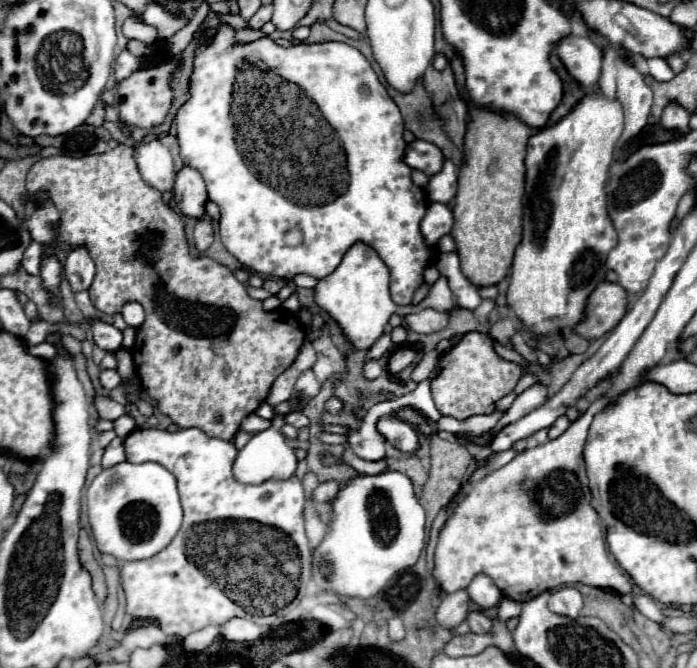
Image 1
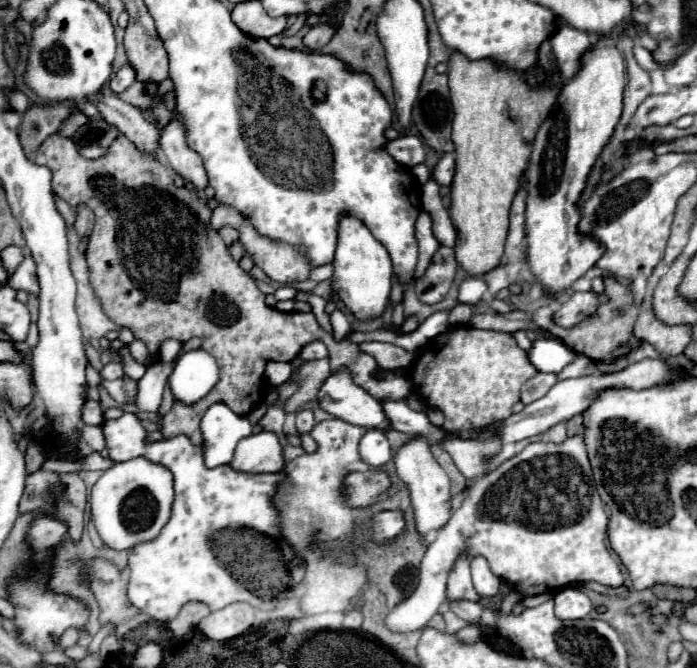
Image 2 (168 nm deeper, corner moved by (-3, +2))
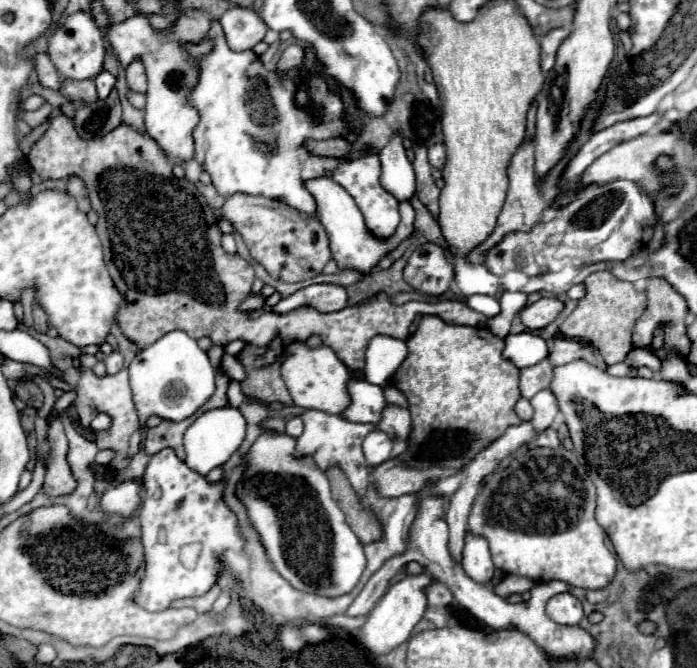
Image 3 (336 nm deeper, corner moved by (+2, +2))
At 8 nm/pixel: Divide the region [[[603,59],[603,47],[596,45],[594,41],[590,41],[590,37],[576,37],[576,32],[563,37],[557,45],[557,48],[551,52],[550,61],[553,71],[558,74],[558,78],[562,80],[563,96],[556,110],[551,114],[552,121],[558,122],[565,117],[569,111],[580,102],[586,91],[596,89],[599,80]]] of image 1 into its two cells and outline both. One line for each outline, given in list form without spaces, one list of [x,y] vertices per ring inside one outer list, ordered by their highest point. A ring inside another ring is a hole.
[[[572,32],[560,40],[554,51],[581,88],[596,89],[602,69],[602,45],[598,47],[590,37],[576,37],[576,32]]]
[[[555,51],[551,52],[550,61],[553,71],[558,74],[558,78],[562,80],[563,84],[563,96],[560,100],[556,110],[551,114],[552,121],[558,122],[562,117],[565,117],[569,111],[580,102],[580,99],[584,97],[586,90],[574,80],[574,78],[567,73],[567,69],[564,68],[562,61],[559,60]]]

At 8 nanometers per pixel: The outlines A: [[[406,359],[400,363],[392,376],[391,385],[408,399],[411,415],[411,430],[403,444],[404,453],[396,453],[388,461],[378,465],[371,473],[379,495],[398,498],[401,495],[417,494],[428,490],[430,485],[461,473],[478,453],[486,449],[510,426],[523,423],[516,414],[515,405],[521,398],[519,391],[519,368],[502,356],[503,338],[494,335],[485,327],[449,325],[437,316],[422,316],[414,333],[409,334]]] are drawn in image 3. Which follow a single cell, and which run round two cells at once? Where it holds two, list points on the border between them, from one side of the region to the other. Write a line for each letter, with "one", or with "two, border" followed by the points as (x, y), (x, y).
A: one

